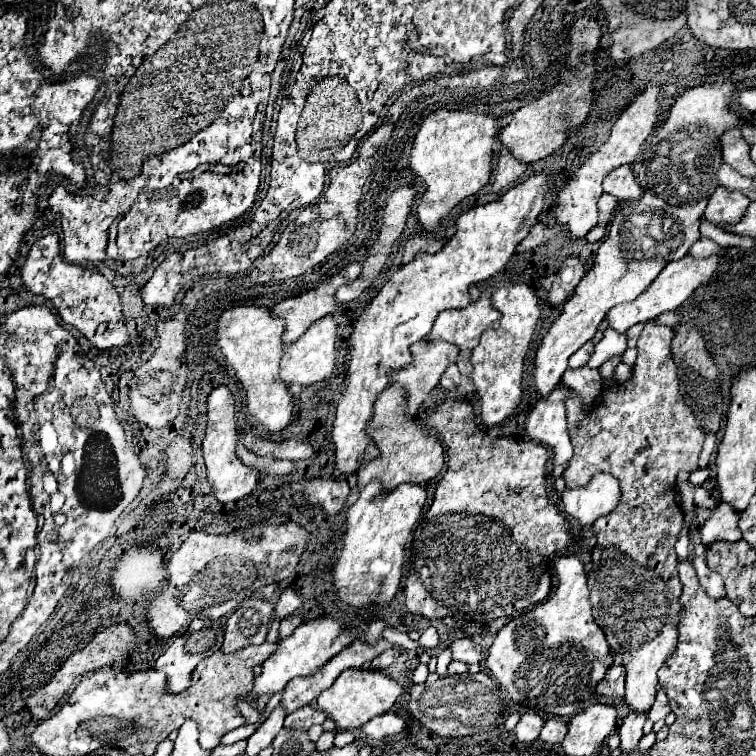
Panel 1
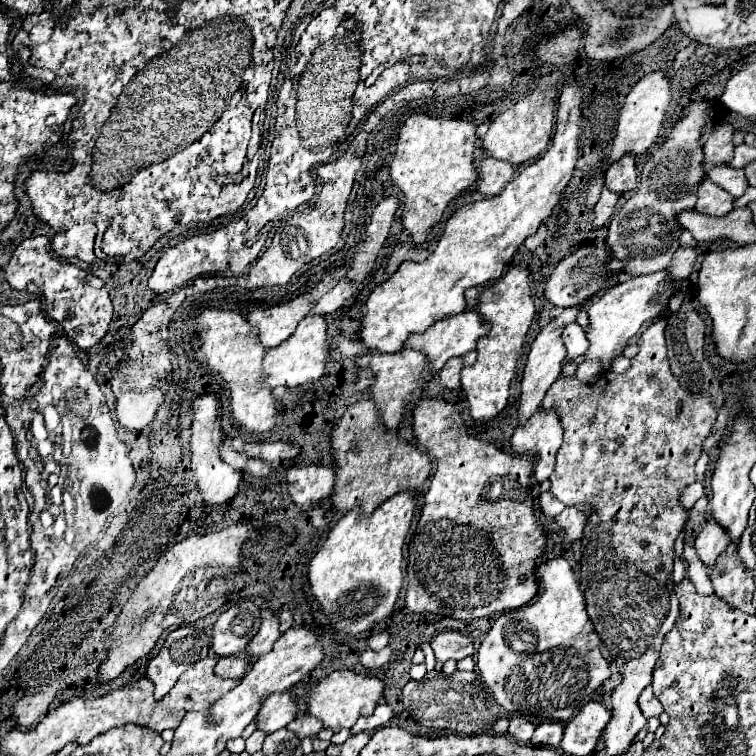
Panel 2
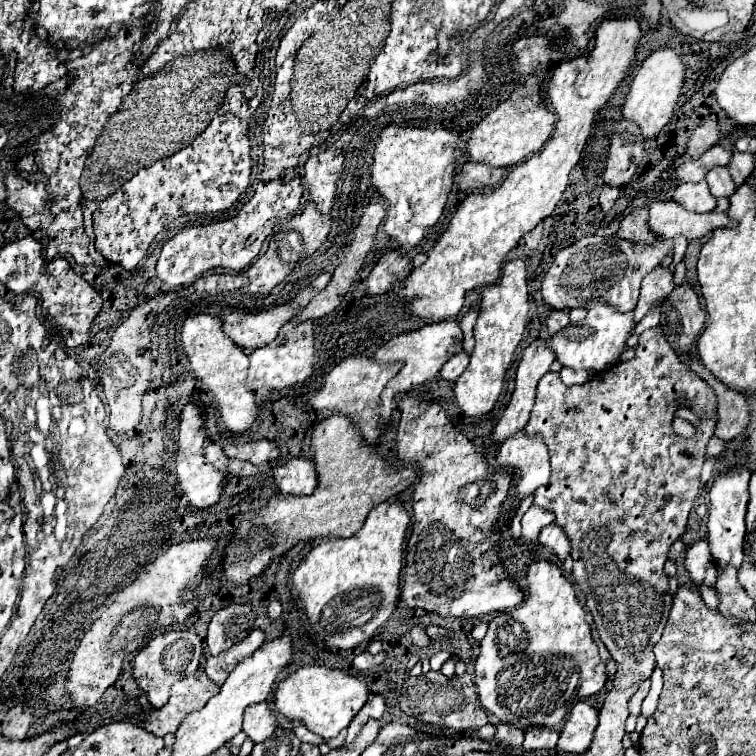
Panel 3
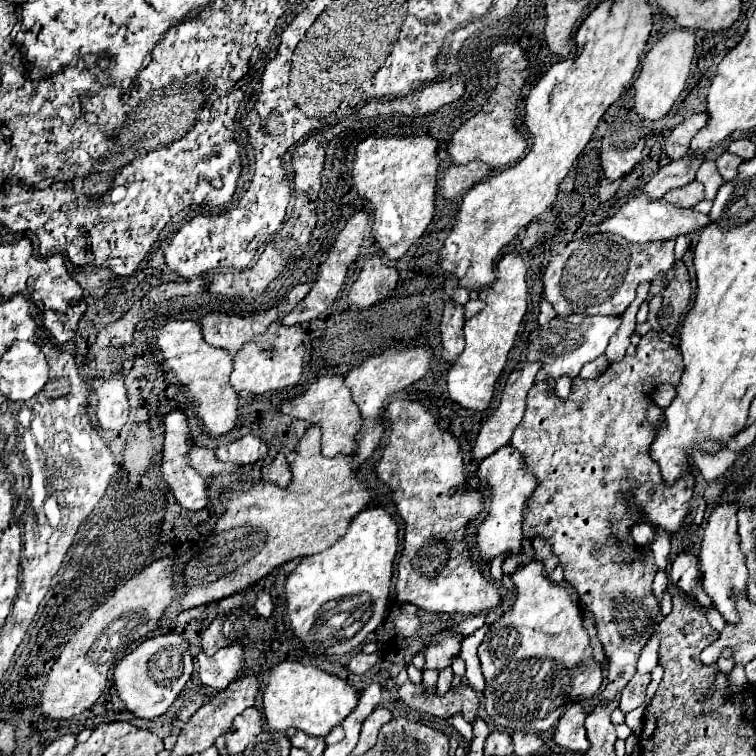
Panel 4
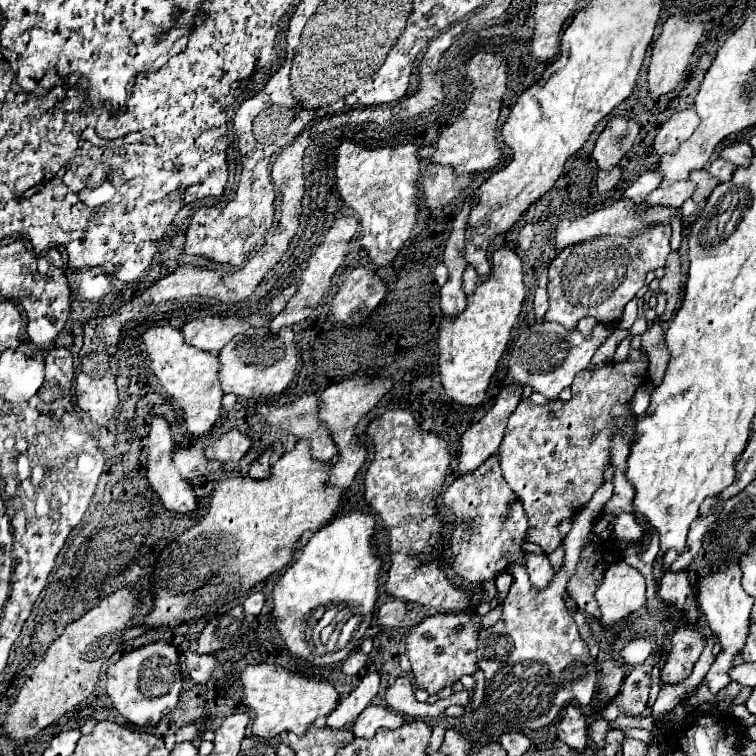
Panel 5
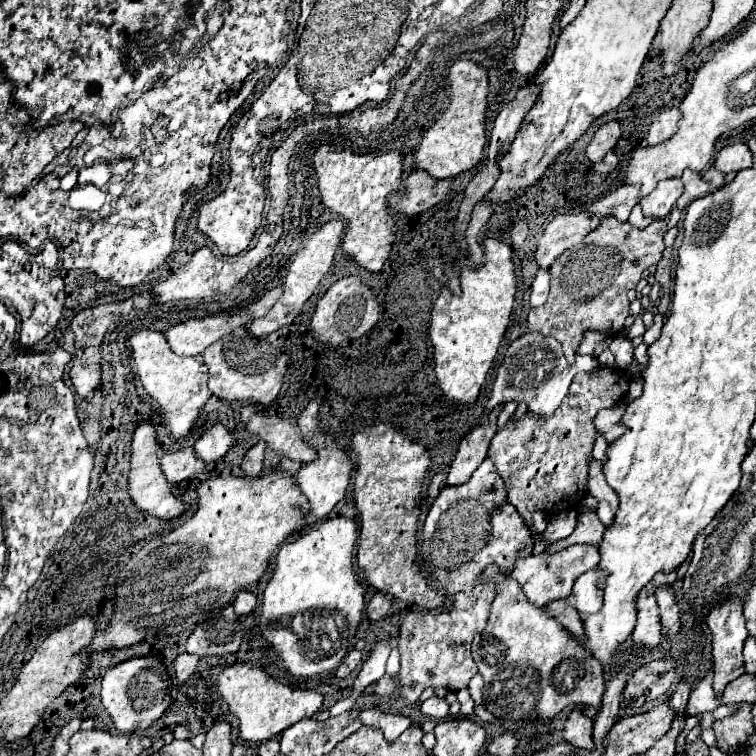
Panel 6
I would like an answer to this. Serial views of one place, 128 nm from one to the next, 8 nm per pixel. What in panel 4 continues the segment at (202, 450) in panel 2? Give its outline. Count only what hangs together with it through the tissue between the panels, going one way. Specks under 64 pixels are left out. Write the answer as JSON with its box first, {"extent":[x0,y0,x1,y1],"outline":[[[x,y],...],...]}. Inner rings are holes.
{"extent":[160,410,208,510],"outline":[[[174,410],[170,414],[164,416],[164,444],[162,444],[162,466],[160,466],[160,474],[162,480],[168,484],[170,492],[174,494],[176,502],[186,508],[186,510],[202,510],[208,504],[208,496],[206,496],[206,482],[200,474],[196,474],[190,466],[188,466],[188,450],[190,450],[192,442],[188,440],[188,424],[182,412]]]}

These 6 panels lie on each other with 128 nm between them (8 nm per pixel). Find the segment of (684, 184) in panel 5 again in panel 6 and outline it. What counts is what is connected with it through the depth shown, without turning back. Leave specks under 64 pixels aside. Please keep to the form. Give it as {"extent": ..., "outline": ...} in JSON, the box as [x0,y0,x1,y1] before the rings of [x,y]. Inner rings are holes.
{"extent":[640,178,682,220],"outline":[[[668,178],[668,180],[662,180],[652,194],[648,194],[646,198],[640,200],[640,206],[642,206],[642,212],[646,218],[652,218],[652,220],[658,220],[658,218],[664,218],[670,208],[674,206],[674,202],[678,200],[678,196],[682,194],[682,180],[680,178]]]}

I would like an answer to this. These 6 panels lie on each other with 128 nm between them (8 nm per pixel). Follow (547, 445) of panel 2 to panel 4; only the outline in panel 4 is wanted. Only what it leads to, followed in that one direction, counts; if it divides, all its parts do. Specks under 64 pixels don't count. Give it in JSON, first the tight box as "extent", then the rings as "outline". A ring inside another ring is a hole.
{"extent":[472,446,536,562],"outline":[[[502,446],[488,458],[478,462],[476,482],[488,484],[490,506],[484,518],[474,520],[472,536],[476,536],[476,548],[484,562],[492,562],[498,556],[516,556],[522,552],[522,520],[526,512],[526,502],[536,488],[534,476],[524,468],[520,454],[512,446]]]}

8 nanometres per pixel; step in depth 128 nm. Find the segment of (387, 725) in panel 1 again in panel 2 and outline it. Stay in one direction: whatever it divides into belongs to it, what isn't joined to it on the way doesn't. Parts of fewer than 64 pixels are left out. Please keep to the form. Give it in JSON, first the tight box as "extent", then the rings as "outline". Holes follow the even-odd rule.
{"extent":[352,704,394,734],"outline":[[[378,704],[378,708],[370,716],[360,716],[360,720],[352,728],[352,734],[360,732],[360,730],[376,730],[376,728],[388,724],[388,720],[392,716],[394,716],[394,712],[388,704]]]}

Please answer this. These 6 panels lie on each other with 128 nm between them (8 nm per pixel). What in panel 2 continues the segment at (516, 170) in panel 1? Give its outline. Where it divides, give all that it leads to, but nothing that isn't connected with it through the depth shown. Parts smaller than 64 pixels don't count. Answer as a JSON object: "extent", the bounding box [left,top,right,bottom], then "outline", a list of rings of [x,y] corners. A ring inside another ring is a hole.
{"extent":[476,156,516,196],"outline":[[[486,156],[478,166],[476,192],[480,196],[496,196],[512,180],[512,176],[516,176],[514,164]]]}

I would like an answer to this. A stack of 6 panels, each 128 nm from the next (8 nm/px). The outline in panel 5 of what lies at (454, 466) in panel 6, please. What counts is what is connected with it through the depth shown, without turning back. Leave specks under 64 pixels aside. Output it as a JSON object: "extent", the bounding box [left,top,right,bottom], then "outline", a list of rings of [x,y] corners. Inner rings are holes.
{"extent":[458,386,522,474],"outline":[[[520,386],[504,388],[498,394],[496,404],[488,410],[488,414],[462,434],[458,474],[468,474],[470,470],[476,470],[482,462],[486,462],[492,454],[496,454],[502,442],[506,420],[518,406],[520,394],[522,394]]]}

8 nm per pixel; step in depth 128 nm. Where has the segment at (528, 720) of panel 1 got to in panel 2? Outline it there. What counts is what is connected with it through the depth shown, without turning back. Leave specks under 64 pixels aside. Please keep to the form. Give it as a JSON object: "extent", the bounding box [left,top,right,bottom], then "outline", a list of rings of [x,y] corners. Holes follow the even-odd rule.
{"extent":[508,718,536,744],"outline":[[[512,718],[510,726],[508,726],[508,736],[522,742],[522,744],[526,744],[526,742],[530,742],[534,728],[536,726],[532,722],[524,720],[524,718]]]}

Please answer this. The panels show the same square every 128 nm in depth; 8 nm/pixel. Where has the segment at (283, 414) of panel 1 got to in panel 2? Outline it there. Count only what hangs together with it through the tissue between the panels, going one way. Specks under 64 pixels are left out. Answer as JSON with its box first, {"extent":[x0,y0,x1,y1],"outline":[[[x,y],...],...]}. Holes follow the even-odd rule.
{"extent":[196,310,276,432],"outline":[[[204,310],[198,316],[196,334],[200,340],[200,350],[206,358],[208,368],[222,376],[230,390],[230,414],[232,418],[246,426],[252,432],[266,432],[274,426],[276,404],[270,394],[270,388],[262,382],[260,366],[266,354],[266,348],[254,338],[250,326],[246,324],[244,316],[230,310]]]}

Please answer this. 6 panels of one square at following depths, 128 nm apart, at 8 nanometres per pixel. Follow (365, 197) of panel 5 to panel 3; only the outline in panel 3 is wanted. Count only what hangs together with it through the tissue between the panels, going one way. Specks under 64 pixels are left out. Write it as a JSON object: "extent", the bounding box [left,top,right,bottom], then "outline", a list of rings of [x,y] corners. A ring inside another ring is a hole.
{"extent":[370,126,460,254],"outline":[[[388,126],[374,142],[370,184],[390,206],[382,228],[398,242],[404,254],[424,238],[426,228],[432,228],[442,214],[448,192],[452,190],[454,150],[458,140],[460,134],[456,130]]]}

